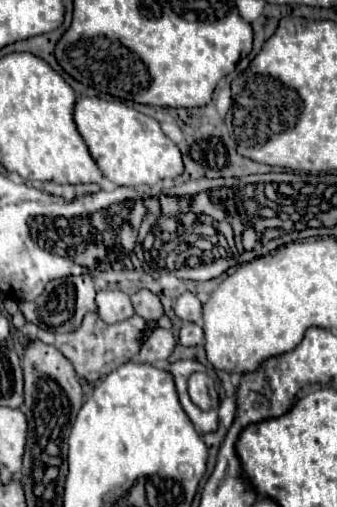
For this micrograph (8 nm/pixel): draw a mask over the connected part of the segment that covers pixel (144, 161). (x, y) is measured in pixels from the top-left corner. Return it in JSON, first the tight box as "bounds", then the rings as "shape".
{"bounds":[75,97,183,186],"shape":[[[82,97],[75,104],[75,124],[103,176],[117,186],[155,184],[163,178],[177,178],[183,174],[183,156],[177,144],[167,138],[170,137],[167,133],[181,130],[171,118],[160,124],[155,118],[137,112],[130,102],[118,98]]]}

